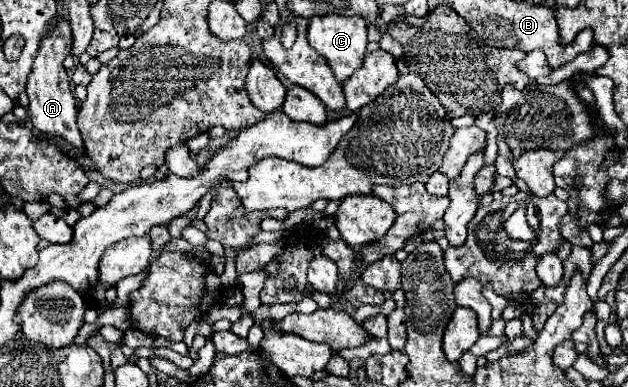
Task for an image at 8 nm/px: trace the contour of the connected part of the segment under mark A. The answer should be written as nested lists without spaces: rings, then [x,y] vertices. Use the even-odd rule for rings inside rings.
[[[58,17],[58,25],[56,29],[52,29],[40,43],[40,51],[32,63],[32,73],[28,77],[28,85],[26,85],[26,93],[30,97],[30,119],[34,129],[38,129],[44,135],[52,135],[52,137],[60,137],[66,143],[74,145],[76,149],[82,149],[82,135],[78,131],[76,125],[76,117],[78,117],[78,107],[76,107],[76,99],[70,91],[70,79],[68,73],[62,65],[62,61],[66,59],[66,55],[70,55],[72,49],[72,35],[70,35],[70,25],[66,19]]]

